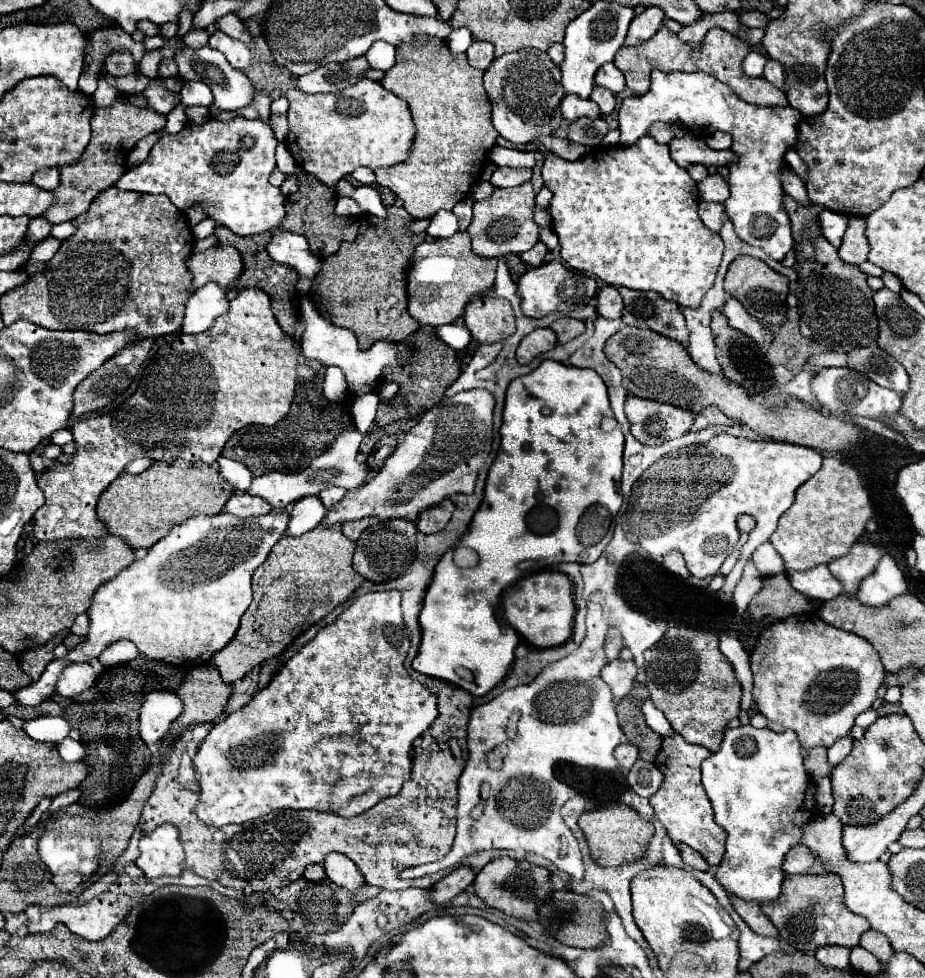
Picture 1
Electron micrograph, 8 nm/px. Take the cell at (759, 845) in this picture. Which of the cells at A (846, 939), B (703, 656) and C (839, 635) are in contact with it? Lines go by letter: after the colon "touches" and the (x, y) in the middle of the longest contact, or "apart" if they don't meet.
A: touches (779, 894)
B: touches (720, 741)
C: touches (787, 730)

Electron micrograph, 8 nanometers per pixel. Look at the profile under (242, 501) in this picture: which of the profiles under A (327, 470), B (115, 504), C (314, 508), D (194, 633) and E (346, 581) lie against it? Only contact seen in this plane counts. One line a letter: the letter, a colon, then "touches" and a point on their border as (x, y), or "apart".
A: touches (258, 497)
B: touches (228, 500)
C: apart
D: touches (244, 517)
E: apart

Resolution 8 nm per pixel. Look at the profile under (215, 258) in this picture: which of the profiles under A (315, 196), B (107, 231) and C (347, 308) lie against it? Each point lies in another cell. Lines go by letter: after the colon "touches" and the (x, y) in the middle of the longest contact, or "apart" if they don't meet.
A: apart
B: touches (188, 271)
C: apart

